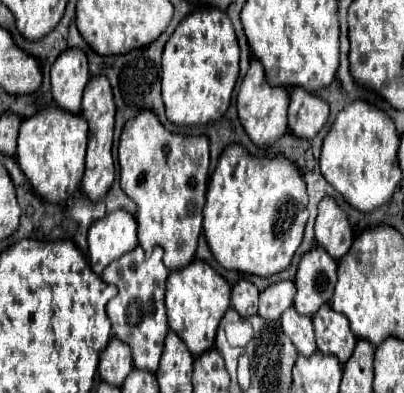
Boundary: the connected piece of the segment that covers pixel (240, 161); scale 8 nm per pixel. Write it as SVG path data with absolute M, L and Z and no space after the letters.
M240 144L228 146L208 182L204 204L204 236L218 260L228 270L254 276L272 276L286 270L304 238L304 226L308 220L308 194L300 170L286 158L258 158L248 154Z

